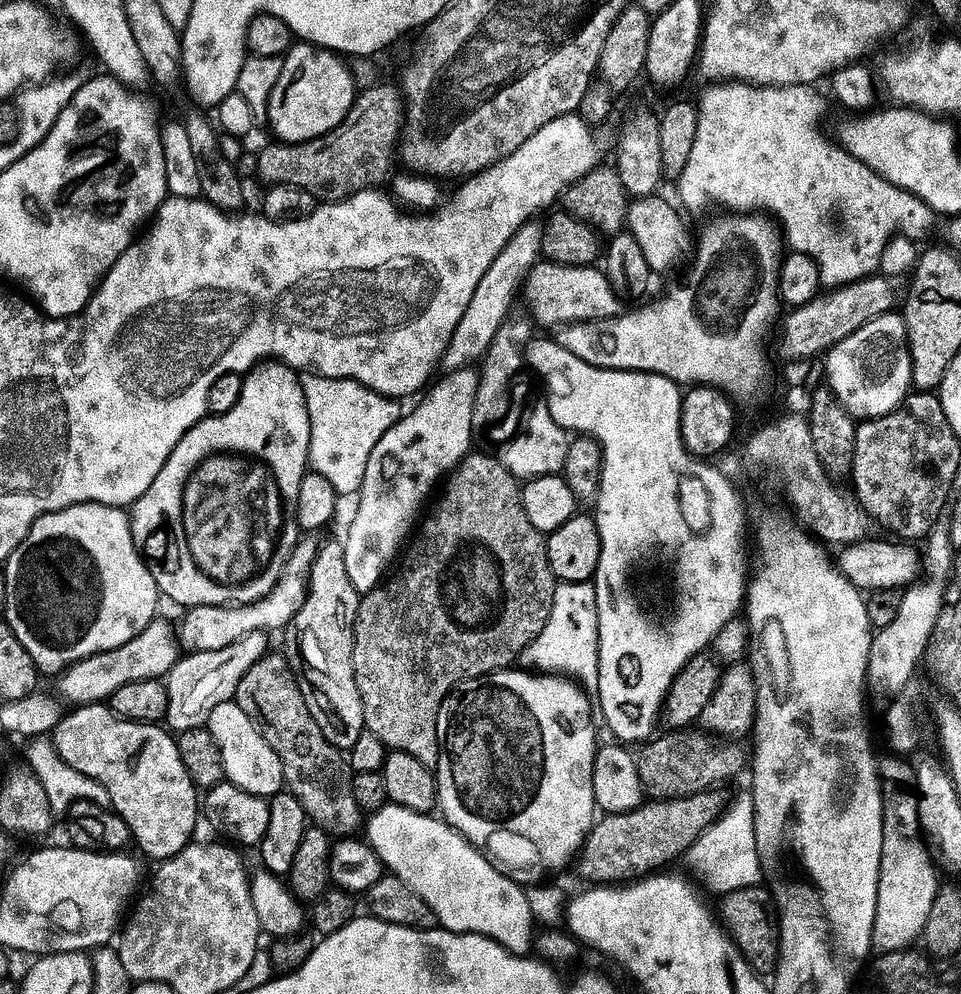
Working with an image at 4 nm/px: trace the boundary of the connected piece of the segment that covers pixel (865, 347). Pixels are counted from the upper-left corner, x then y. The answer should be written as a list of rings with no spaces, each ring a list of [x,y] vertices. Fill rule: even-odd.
[[[889,314],[874,318],[870,323],[859,328],[850,338],[846,338],[837,347],[827,353],[828,380],[827,387],[846,406],[850,415],[857,421],[879,420],[899,408],[910,395],[912,388],[912,355],[908,349],[908,331],[903,315]]]

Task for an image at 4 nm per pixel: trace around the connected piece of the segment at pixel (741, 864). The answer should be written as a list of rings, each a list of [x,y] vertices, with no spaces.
[[[744,794],[741,800],[734,799],[726,811],[706,829],[686,853],[688,864],[708,884],[717,884],[723,890],[751,889],[765,879],[756,845],[756,811],[751,795]]]

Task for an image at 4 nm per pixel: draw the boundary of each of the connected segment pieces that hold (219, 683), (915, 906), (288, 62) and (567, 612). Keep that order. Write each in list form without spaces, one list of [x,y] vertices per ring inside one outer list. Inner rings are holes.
[[[253,634],[244,637],[228,648],[213,652],[192,652],[184,654],[171,665],[166,677],[168,690],[168,710],[166,724],[173,733],[194,732],[207,725],[210,714],[218,710],[218,706],[231,704],[236,699],[236,691],[246,678],[246,674],[265,655],[263,635]]]
[[[915,795],[900,796],[891,801],[884,821],[885,842],[882,846],[881,878],[878,882],[877,914],[872,922],[872,943],[881,953],[902,952],[913,947],[912,944],[923,937],[926,922],[930,918],[930,910],[934,910],[934,902],[938,898],[942,887],[940,876],[932,865],[929,845],[925,843],[920,826],[920,810]]]
[[[296,42],[283,57],[284,69],[268,107],[267,127],[277,141],[301,144],[330,134],[348,117],[358,95],[358,85],[353,69],[343,64],[337,53],[317,44]]]
[[[561,583],[555,592],[554,606],[551,608],[550,622],[546,629],[533,641],[520,655],[519,667],[523,671],[535,672],[545,675],[557,675],[564,678],[573,678],[585,690],[589,697],[597,697],[598,686],[598,614],[597,592],[595,585],[586,583]]]

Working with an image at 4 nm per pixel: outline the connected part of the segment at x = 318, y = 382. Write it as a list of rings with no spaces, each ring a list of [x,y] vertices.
[[[308,374],[302,380],[306,406],[310,414],[310,454],[308,462],[313,473],[330,482],[340,498],[355,497],[364,484],[366,466],[374,446],[382,442],[386,430],[400,421],[402,411],[395,399],[371,392],[356,380],[335,380]]]

